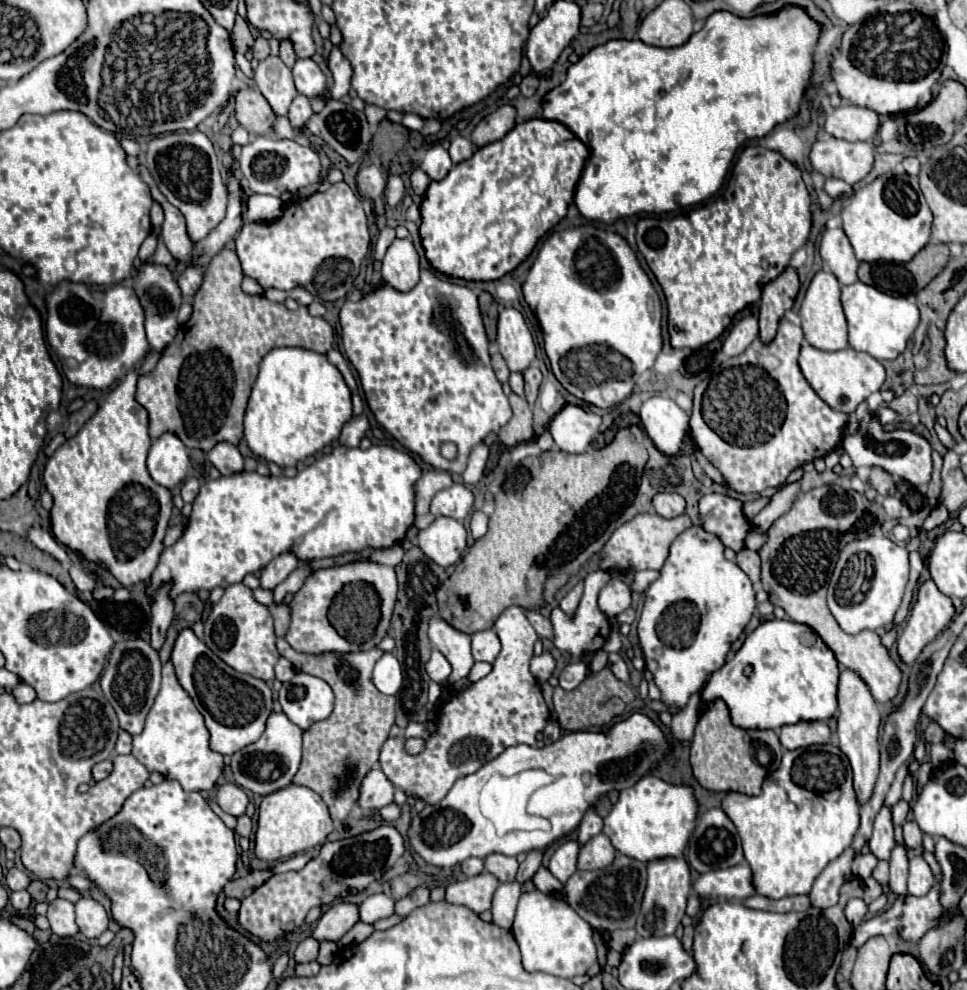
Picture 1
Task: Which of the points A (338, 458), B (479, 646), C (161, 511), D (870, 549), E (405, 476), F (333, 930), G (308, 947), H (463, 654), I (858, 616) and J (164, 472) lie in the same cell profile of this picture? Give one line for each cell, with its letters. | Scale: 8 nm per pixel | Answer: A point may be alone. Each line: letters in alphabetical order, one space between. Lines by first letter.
A E
B
C
D I
F
G
H
J

